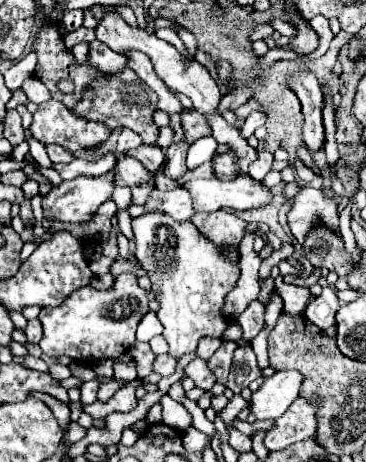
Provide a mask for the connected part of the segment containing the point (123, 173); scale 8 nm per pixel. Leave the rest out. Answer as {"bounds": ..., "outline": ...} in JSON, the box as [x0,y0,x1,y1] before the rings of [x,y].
{"bounds":[113,155,151,205],"outline":[[[119,155],[117,163],[113,167],[113,175],[115,175],[115,187],[131,187],[135,205],[145,203],[145,185],[149,183],[151,173],[145,171],[145,167],[141,167],[141,163],[137,163],[137,159]]]}

